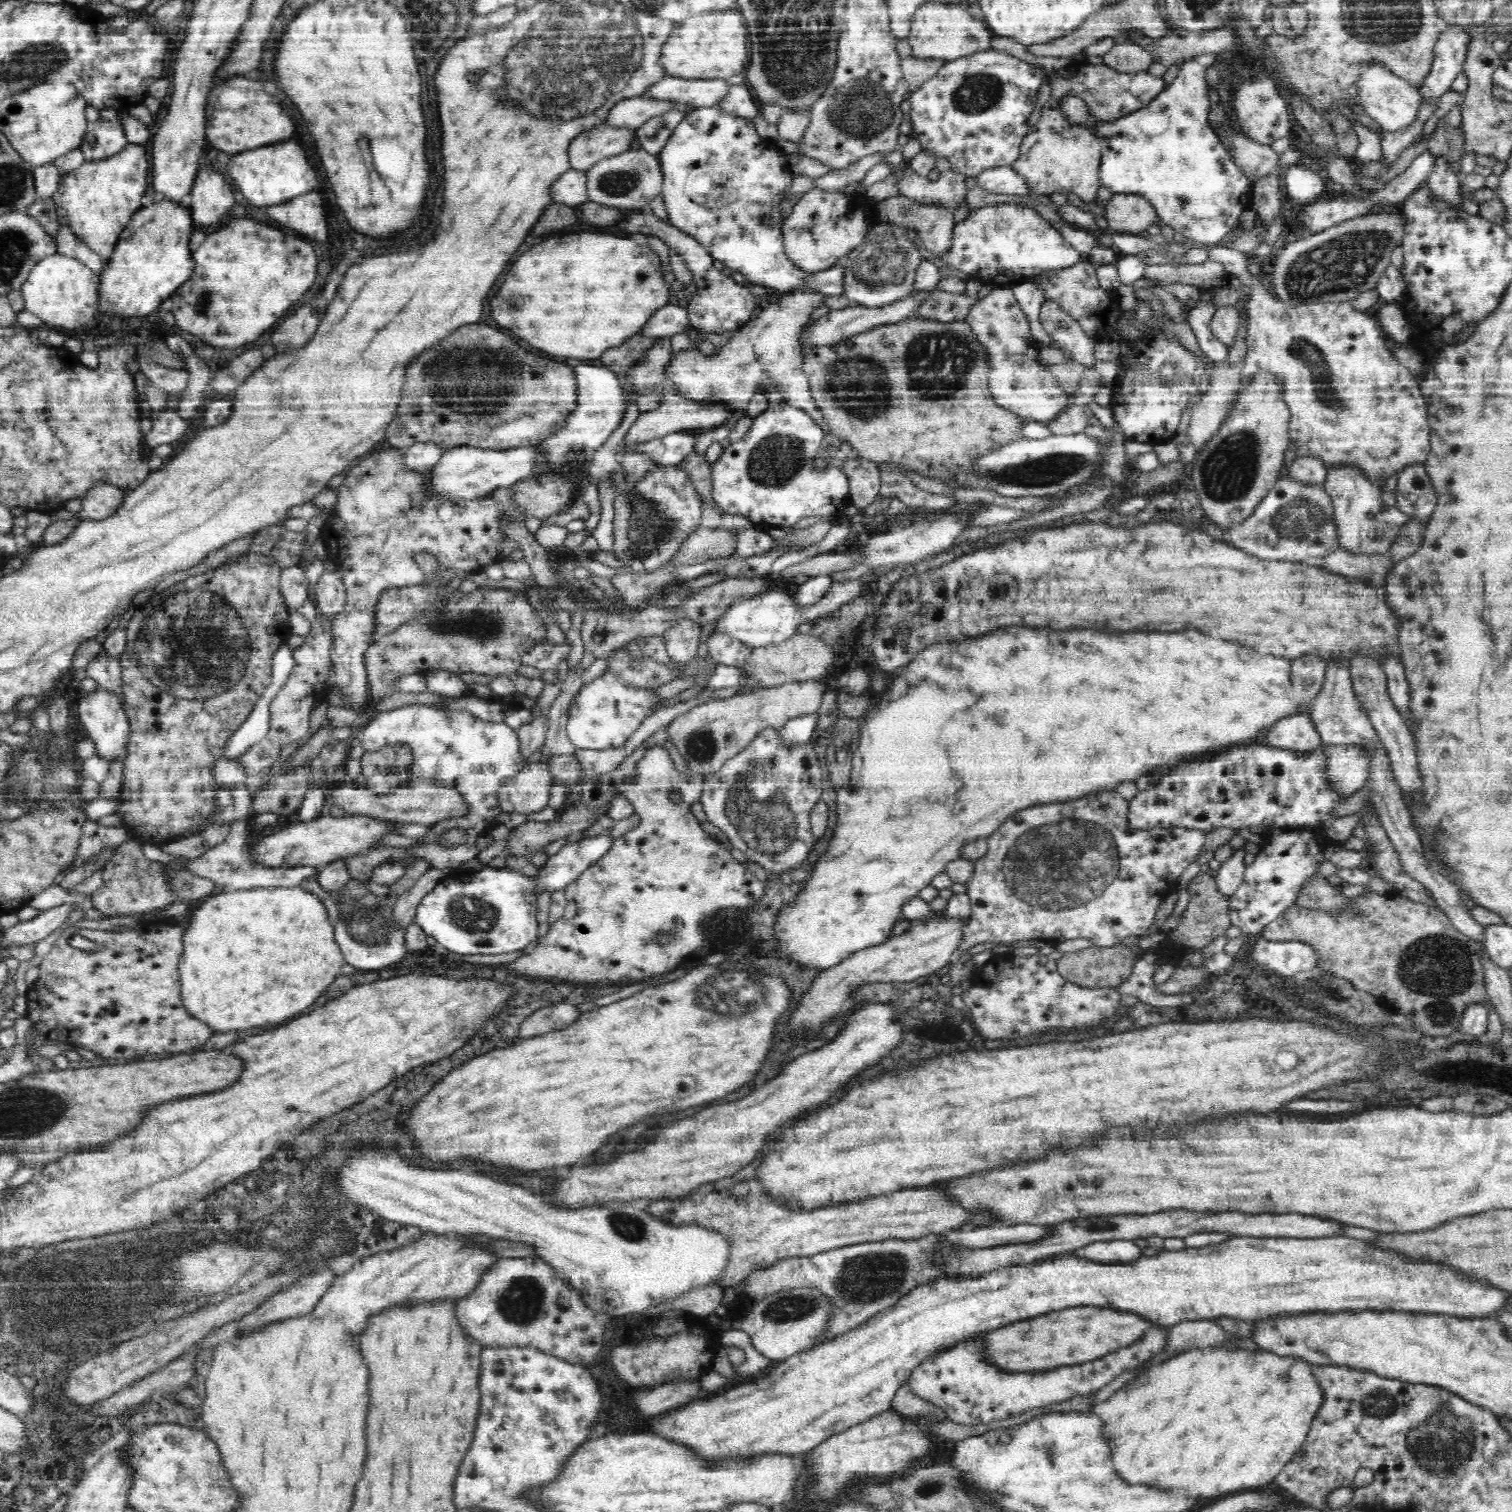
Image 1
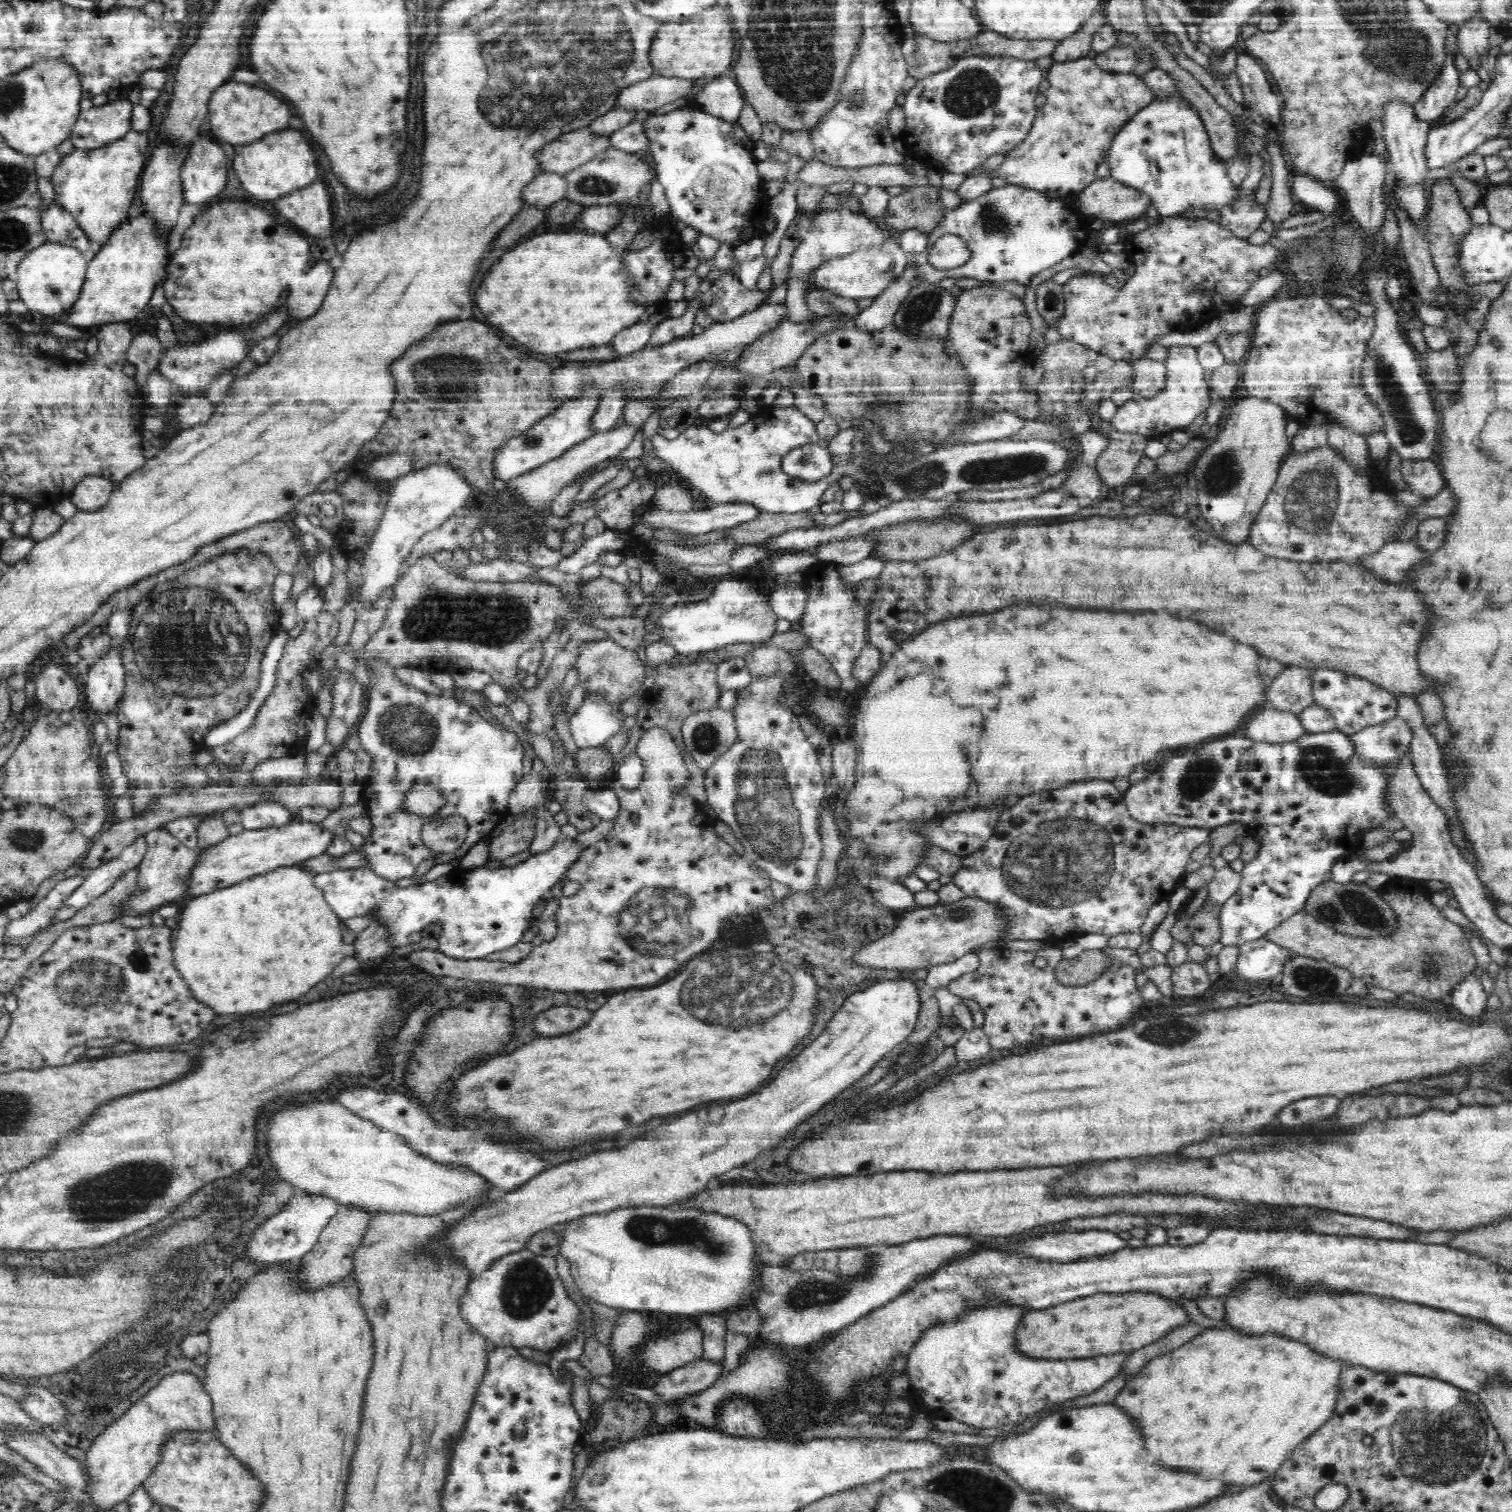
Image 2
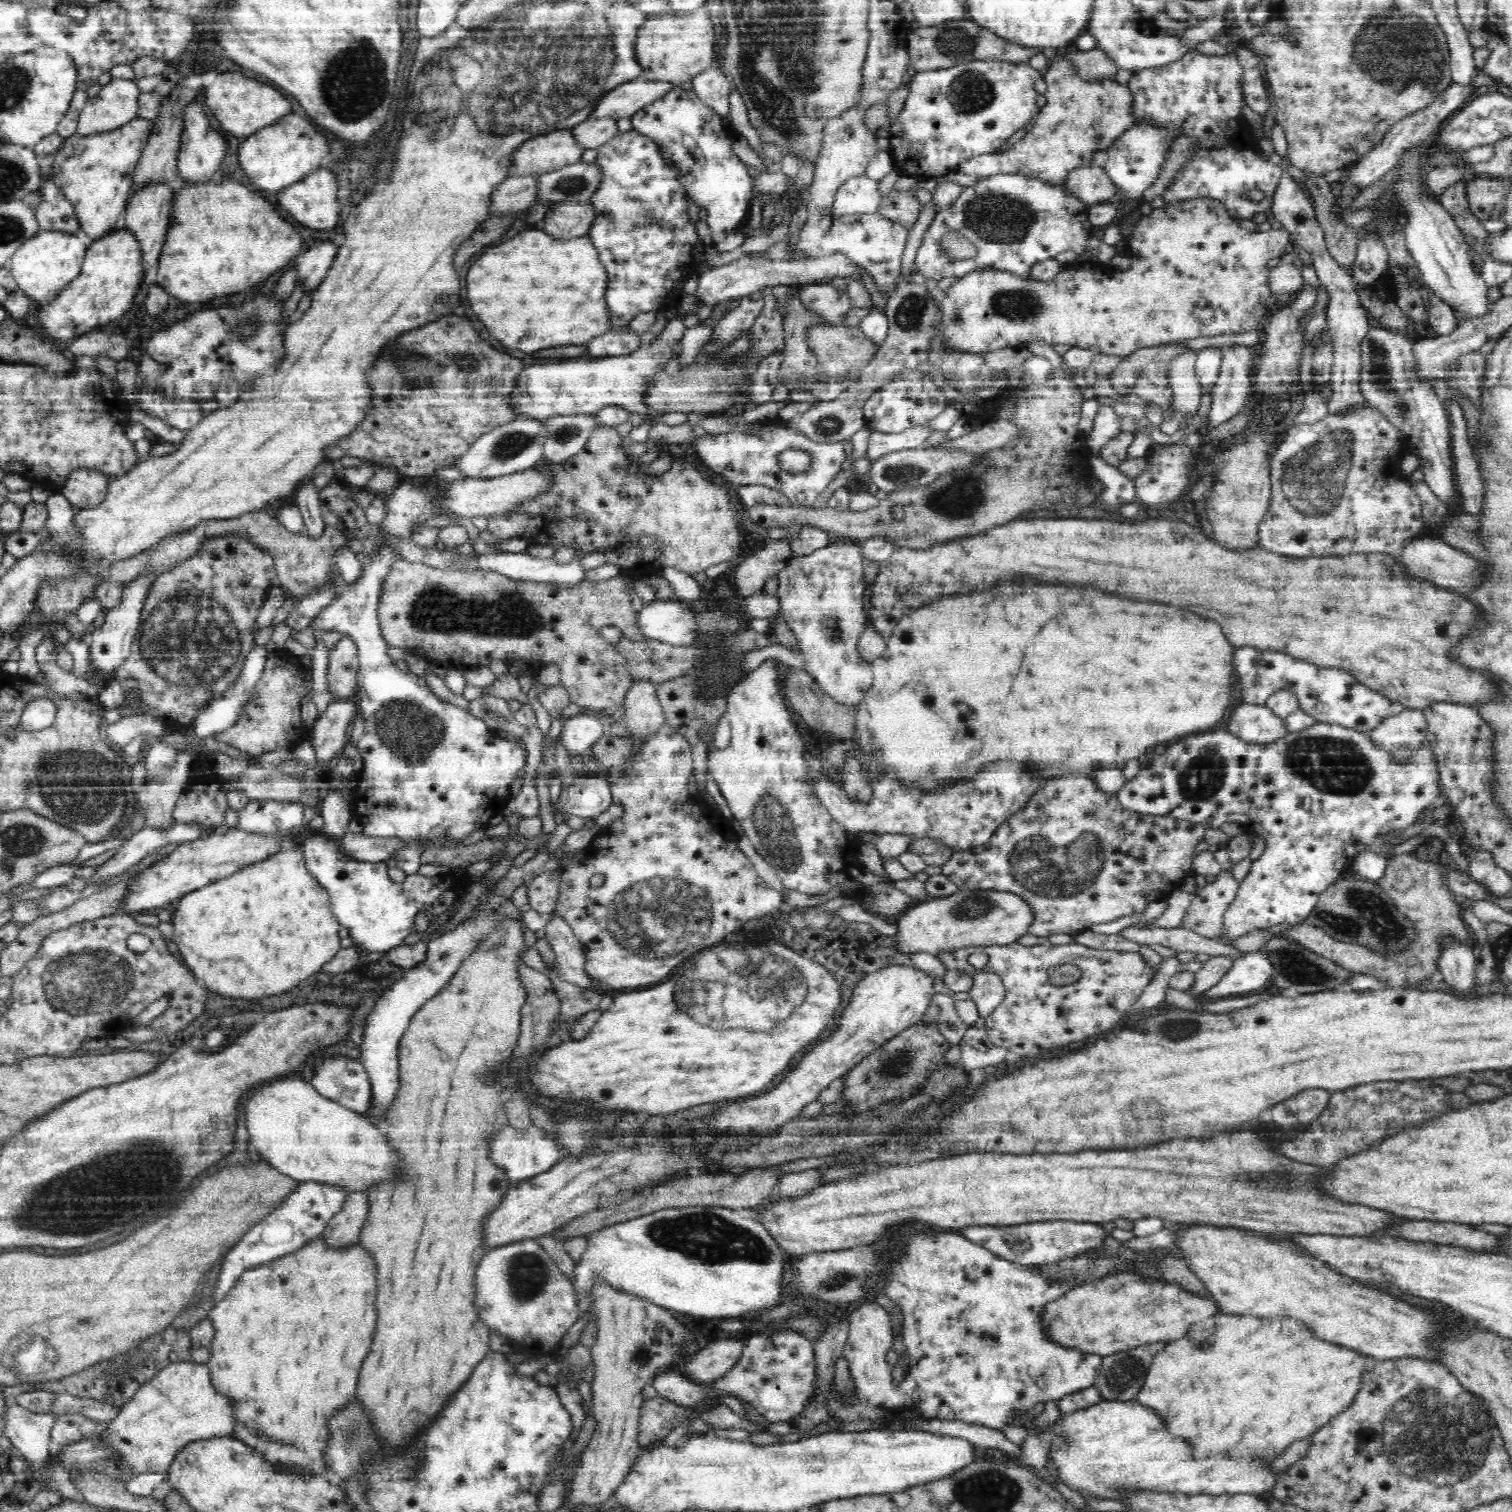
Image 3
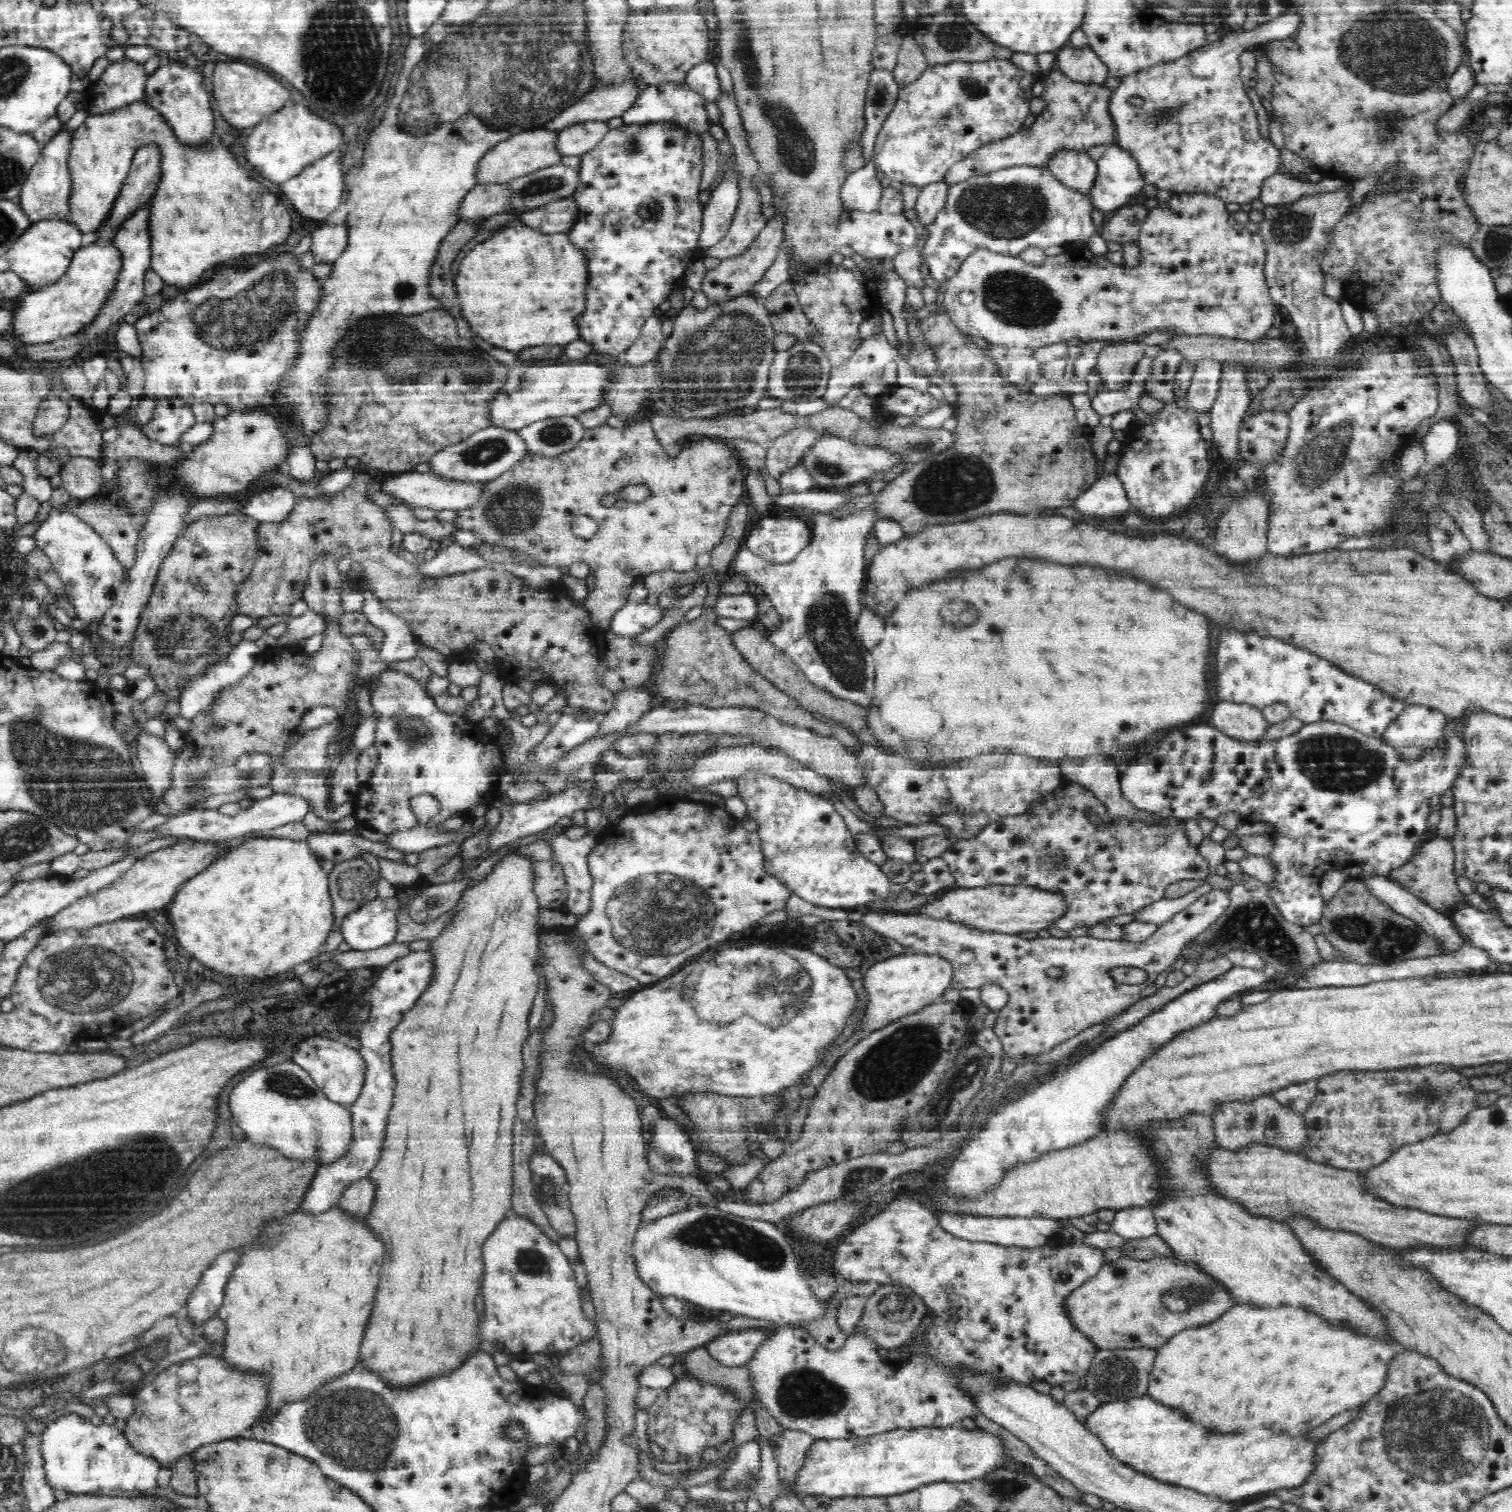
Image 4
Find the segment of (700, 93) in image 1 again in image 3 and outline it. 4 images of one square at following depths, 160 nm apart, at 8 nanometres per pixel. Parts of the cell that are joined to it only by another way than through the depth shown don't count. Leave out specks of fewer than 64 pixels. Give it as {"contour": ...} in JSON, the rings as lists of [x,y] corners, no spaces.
{"contour":[[[634,79],[614,87],[596,104],[596,110],[590,118],[612,117],[616,119],[631,117],[648,104],[664,98],[678,86],[659,80]]]}

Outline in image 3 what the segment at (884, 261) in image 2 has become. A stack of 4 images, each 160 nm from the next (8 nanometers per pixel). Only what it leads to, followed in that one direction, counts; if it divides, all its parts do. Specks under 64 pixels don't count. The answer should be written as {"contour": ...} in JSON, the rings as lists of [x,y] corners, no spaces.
{"contour":[[[834,253],[823,255],[822,257],[814,257],[809,259],[790,259],[790,260],[771,260],[771,259],[755,259],[748,255],[741,256],[728,264],[704,271],[699,274],[698,288],[696,297],[698,300],[688,311],[688,314],[683,316],[678,312],[674,318],[686,319],[690,314],[696,314],[699,308],[699,299],[708,306],[713,306],[719,302],[726,302],[730,299],[738,299],[741,296],[748,296],[754,291],[760,291],[766,286],[776,285],[796,285],[803,286],[810,283],[821,283],[824,281],[832,281],[833,279],[846,277],[858,278],[861,277],[855,270],[855,263],[842,253]]]}

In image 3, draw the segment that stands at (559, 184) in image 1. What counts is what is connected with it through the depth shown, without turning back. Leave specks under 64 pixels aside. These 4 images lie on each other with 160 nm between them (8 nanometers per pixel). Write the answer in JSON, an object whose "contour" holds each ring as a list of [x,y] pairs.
{"contour":[[[512,176],[496,188],[492,196],[491,212],[496,216],[516,213],[520,215],[536,204],[538,176]]]}

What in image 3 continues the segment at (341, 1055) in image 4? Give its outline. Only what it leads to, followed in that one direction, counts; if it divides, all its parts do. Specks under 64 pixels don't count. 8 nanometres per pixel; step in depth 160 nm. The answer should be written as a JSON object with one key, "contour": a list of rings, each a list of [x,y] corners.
{"contour":[[[336,1056],[316,1063],[311,1085],[330,1100],[365,1116],[371,1109],[370,1079],[360,1060]]]}

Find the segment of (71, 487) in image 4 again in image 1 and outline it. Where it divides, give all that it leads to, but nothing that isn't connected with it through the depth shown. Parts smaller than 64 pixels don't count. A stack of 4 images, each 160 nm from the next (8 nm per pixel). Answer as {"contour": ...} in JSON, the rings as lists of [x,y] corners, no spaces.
{"contour":[[[100,483],[81,499],[79,521],[108,520],[125,501],[127,491],[112,484]]]}

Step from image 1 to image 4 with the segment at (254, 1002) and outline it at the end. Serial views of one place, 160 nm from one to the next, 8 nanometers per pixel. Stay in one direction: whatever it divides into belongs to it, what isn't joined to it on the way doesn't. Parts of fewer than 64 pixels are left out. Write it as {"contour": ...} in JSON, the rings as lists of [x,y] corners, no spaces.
{"contour":[[[254,837],[236,841],[236,848],[231,848],[223,858],[218,862],[209,866],[206,870],[199,872],[198,875],[192,877],[188,882],[184,883],[179,891],[175,894],[175,898],[168,904],[165,914],[173,925],[170,935],[172,938],[178,938],[183,950],[190,952],[194,958],[198,958],[204,966],[208,966],[214,972],[220,974],[228,974],[228,976],[252,976],[256,978],[254,982],[262,982],[264,978],[276,978],[278,974],[286,974],[292,972],[298,964],[312,960],[320,954],[320,946],[324,944],[324,940],[328,938],[330,930],[334,928],[335,913],[331,901],[331,893],[329,892],[329,874],[324,872],[318,857],[310,850],[307,840],[291,840],[290,838],[276,837]]]}

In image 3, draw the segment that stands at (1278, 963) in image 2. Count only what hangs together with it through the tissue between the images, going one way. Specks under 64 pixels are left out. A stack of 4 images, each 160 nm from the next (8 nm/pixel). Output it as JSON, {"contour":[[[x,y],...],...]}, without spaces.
{"contour":[[[1265,952],[1243,953],[1224,973],[1224,976],[1210,990],[1204,992],[1206,998],[1219,1000],[1233,994],[1242,996],[1258,990],[1271,977],[1273,966]]]}

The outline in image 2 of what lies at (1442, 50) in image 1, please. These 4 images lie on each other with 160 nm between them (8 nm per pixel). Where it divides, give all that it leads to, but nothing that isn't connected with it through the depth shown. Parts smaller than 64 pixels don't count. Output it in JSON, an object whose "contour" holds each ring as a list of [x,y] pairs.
{"contour":[[[1450,34],[1447,37],[1447,62],[1441,76],[1428,90],[1423,98],[1413,105],[1416,116],[1424,122],[1438,121],[1456,104],[1456,94],[1460,88],[1460,71],[1454,67],[1454,58],[1458,54],[1458,38]]]}

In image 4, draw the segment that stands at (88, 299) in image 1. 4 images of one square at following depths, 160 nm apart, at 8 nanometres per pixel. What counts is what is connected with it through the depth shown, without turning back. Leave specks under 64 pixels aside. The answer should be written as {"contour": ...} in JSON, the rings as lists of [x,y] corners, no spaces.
{"contour":[[[45,220],[32,223],[5,254],[11,266],[9,269],[26,282],[32,282],[36,288],[52,286],[66,274],[73,256],[83,247],[82,234],[83,232],[70,220]]]}

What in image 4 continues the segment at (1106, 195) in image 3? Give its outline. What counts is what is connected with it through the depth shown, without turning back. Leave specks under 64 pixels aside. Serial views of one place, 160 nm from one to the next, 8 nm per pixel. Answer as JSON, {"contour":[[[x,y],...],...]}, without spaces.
{"contour":[[[1056,151],[1046,168],[1062,184],[1089,194],[1094,187],[1098,164],[1085,151]]]}

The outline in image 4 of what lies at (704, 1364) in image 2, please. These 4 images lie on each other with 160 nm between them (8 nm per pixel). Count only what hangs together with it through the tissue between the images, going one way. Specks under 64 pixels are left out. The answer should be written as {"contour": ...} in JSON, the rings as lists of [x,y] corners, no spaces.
{"contour":[[[757,1328],[729,1331],[710,1341],[705,1348],[711,1358],[724,1366],[740,1367],[752,1359],[758,1346],[775,1331]]]}

